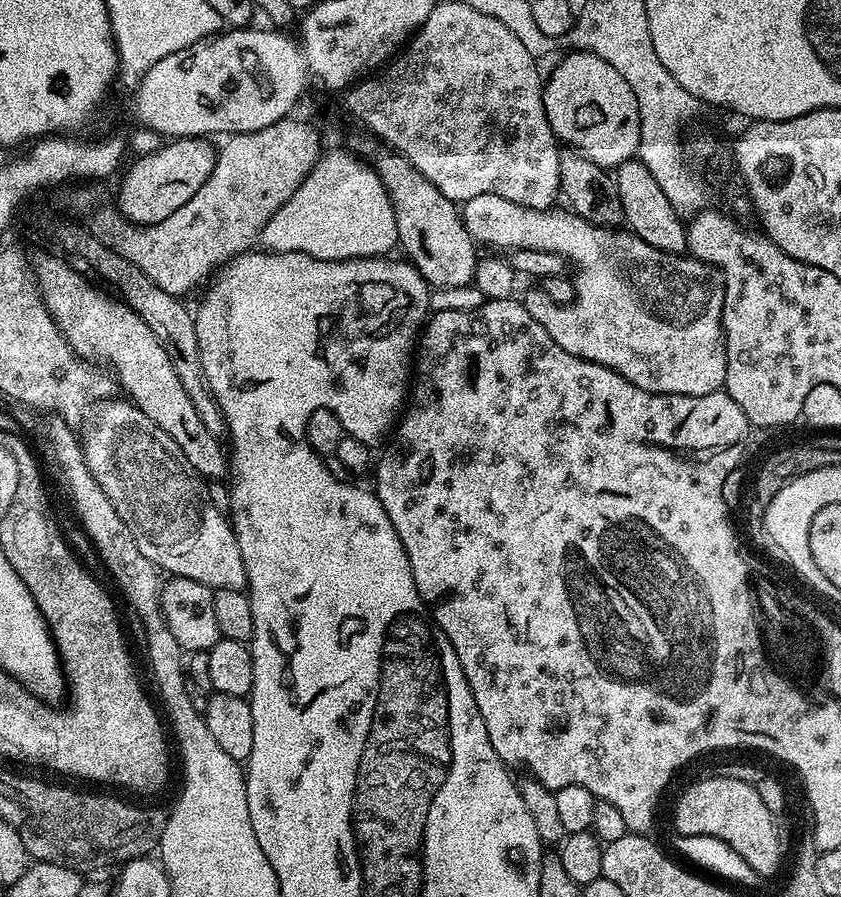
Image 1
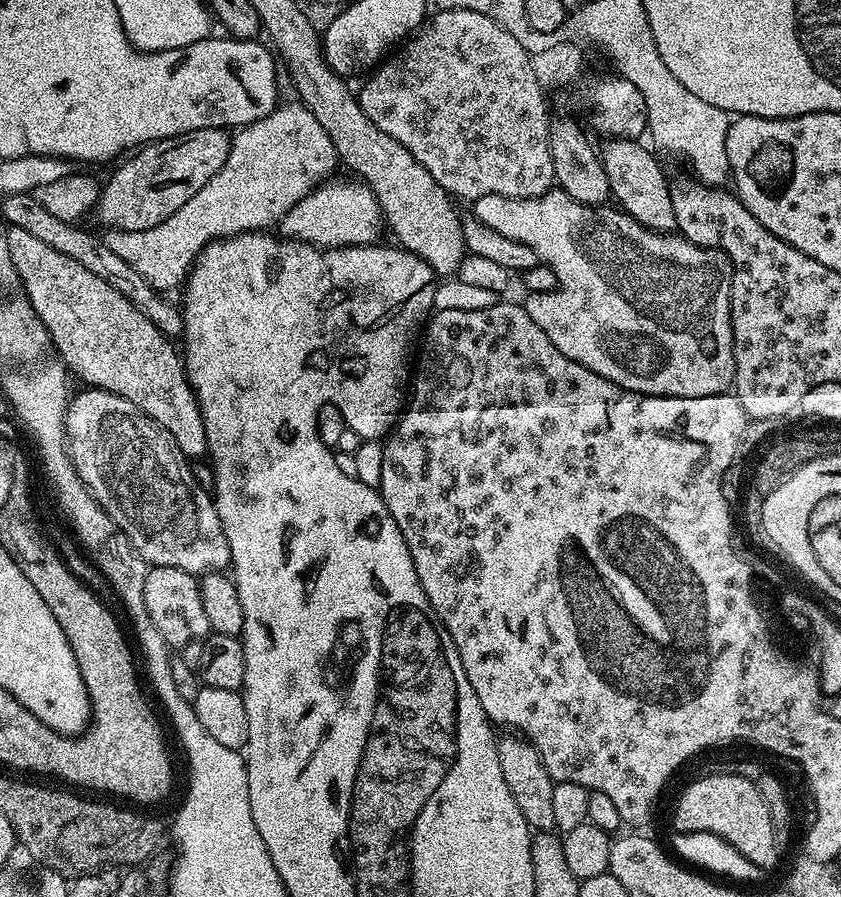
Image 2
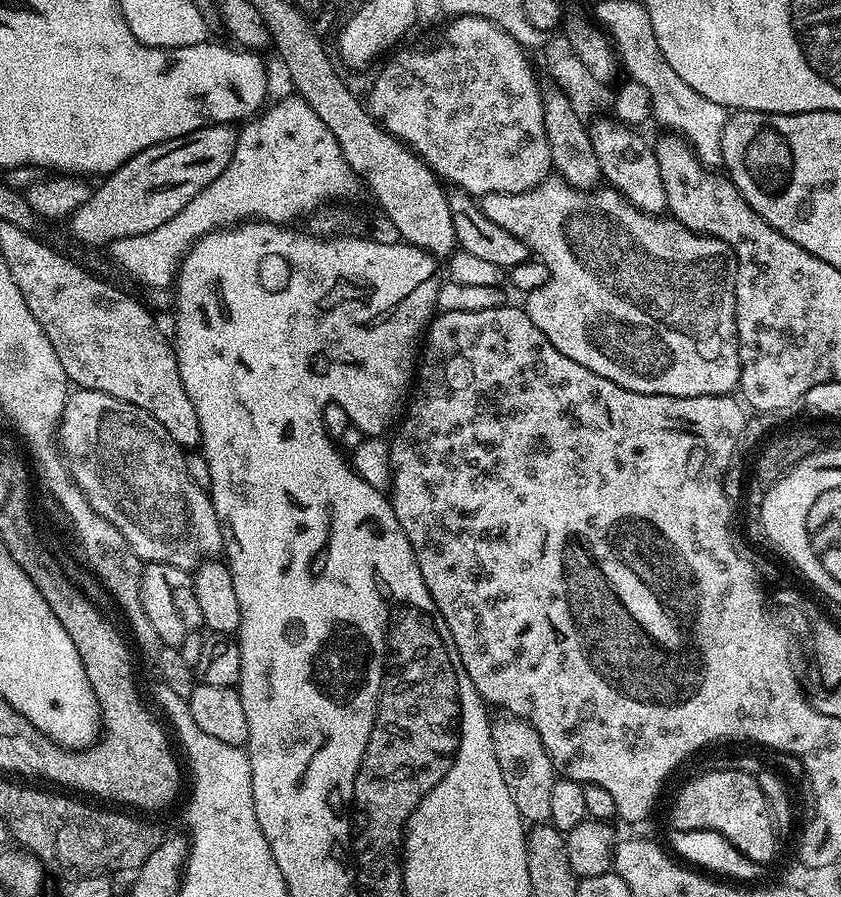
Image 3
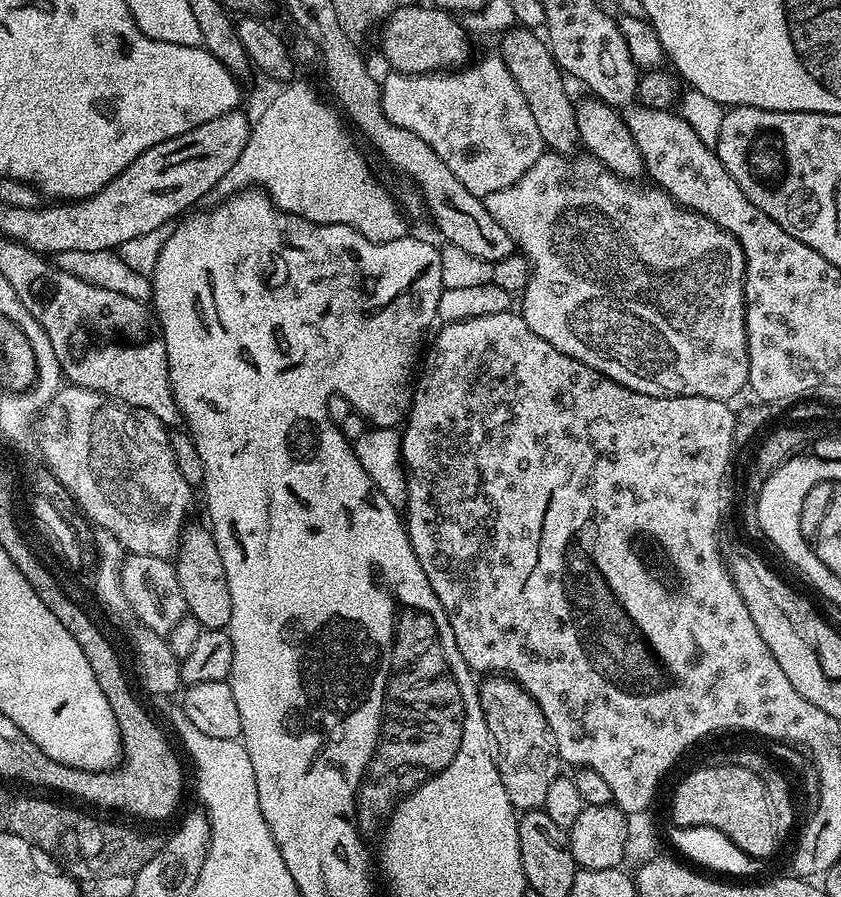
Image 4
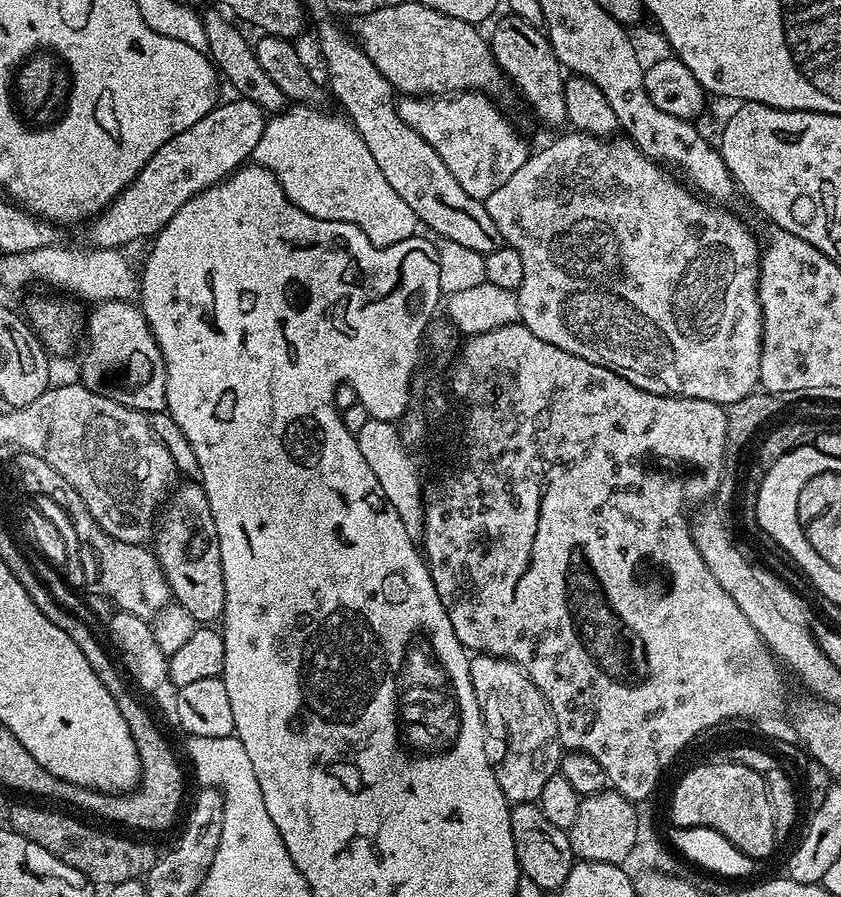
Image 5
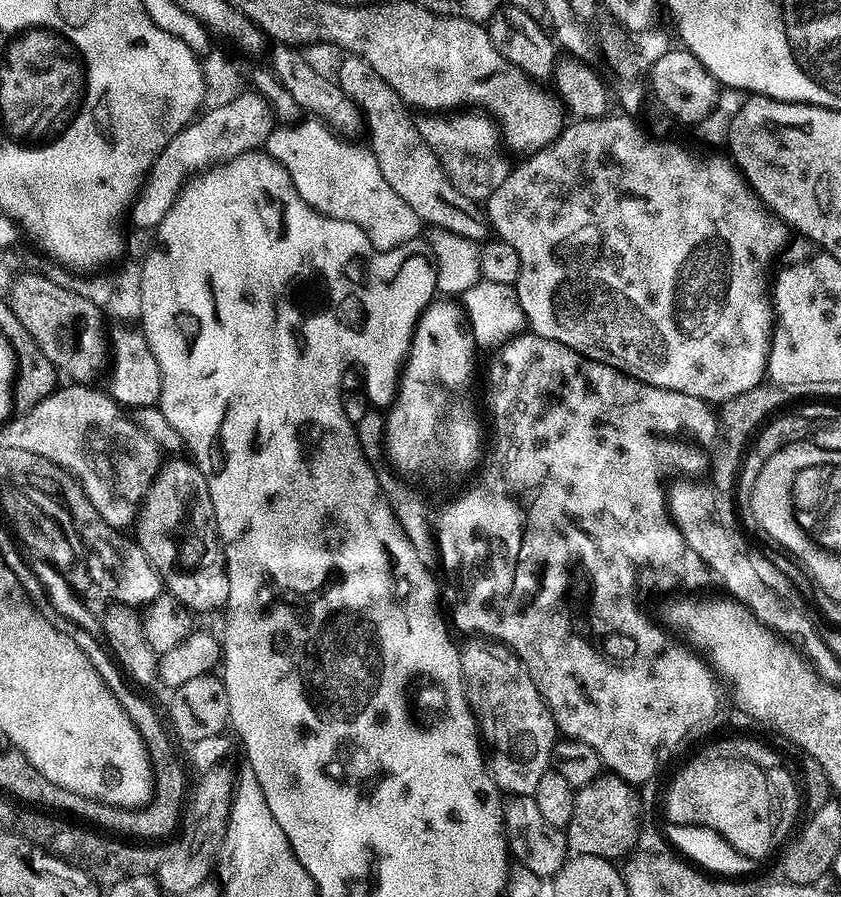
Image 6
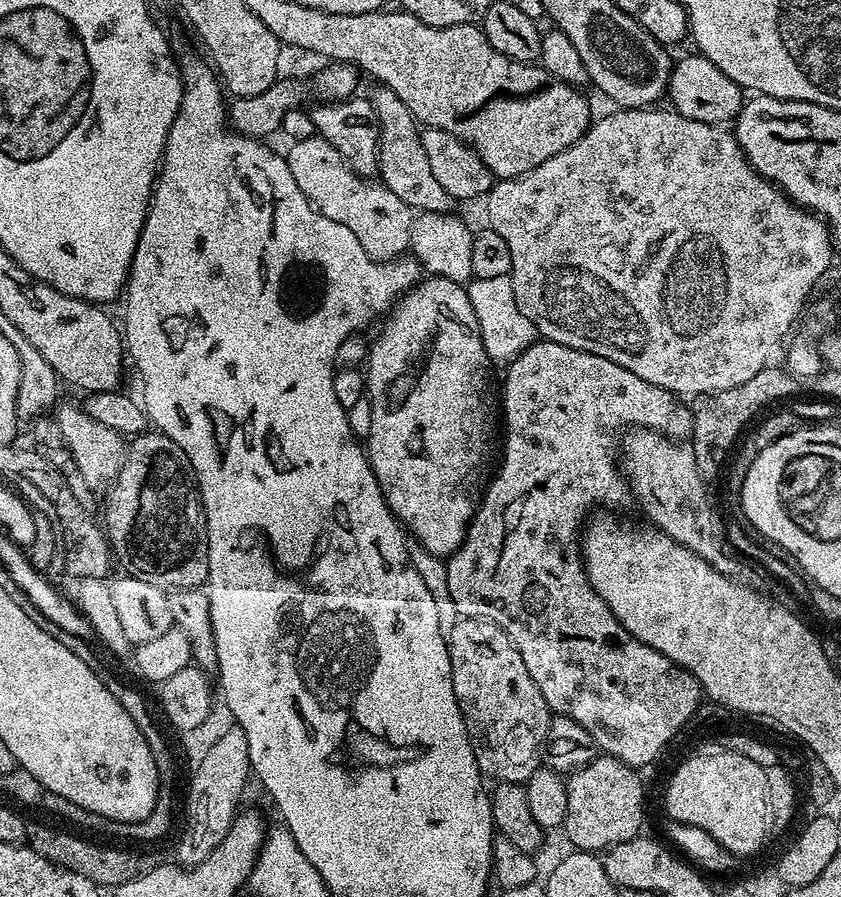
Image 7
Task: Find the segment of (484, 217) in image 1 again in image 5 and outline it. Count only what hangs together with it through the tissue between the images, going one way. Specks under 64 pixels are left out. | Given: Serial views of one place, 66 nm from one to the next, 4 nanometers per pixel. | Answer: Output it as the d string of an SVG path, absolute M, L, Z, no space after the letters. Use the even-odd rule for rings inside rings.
M568 130L565 136L546 145L541 152L533 151L528 161L508 181L488 196L488 212L501 232L503 243L518 250L522 270L528 268L528 280L522 280L516 292L516 300L520 304L519 323L538 334L542 342L550 342L570 354L578 354L578 358L586 358L586 362L606 366L614 370L614 374L626 378L626 382L647 392L659 396L698 398L721 406L738 402L757 391L760 383L760 339L764 333L764 317L758 298L761 245L756 245L751 230L734 213L727 212L719 203L701 198L687 183L679 184L667 167L651 160L630 139L612 139L616 138ZM568 304L580 304L580 312L576 312L576 308L568 308Z

